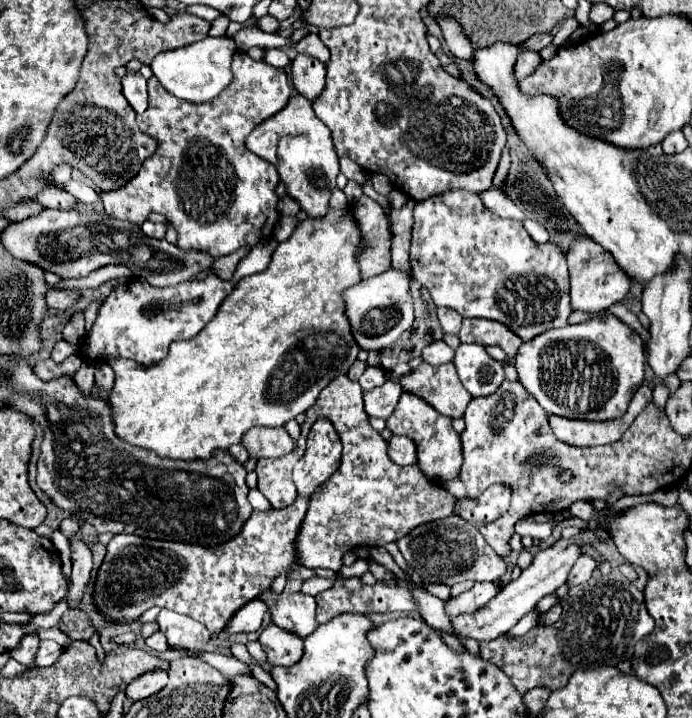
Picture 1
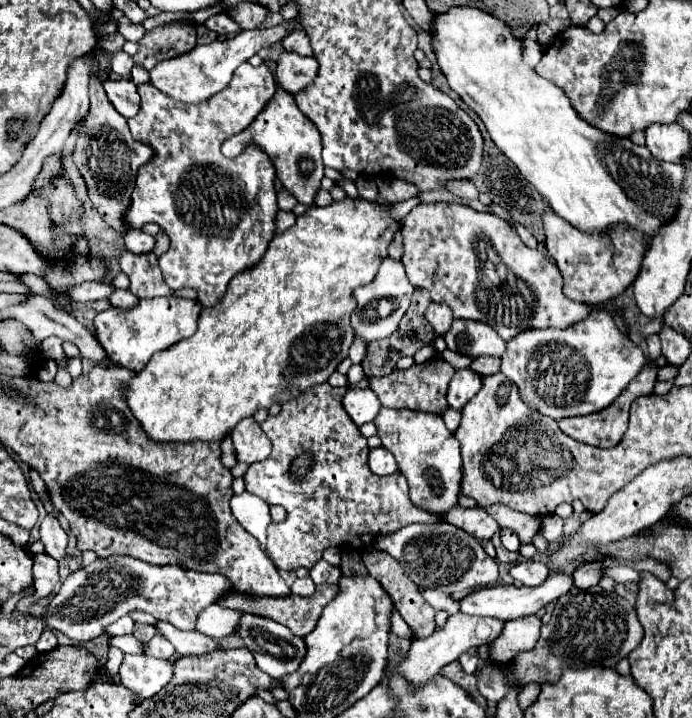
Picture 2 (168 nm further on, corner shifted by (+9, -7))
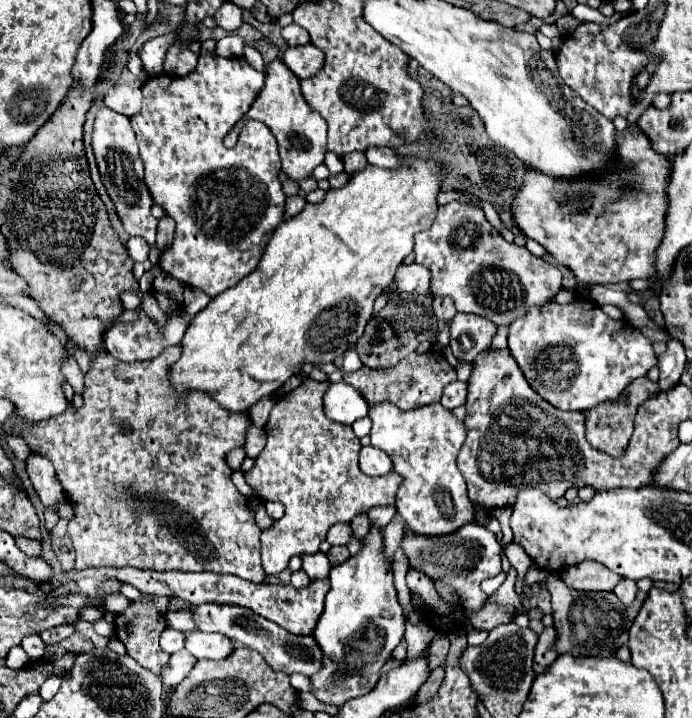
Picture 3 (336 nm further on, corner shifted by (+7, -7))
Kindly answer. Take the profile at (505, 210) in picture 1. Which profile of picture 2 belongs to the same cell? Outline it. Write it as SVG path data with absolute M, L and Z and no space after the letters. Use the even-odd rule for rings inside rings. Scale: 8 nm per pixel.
M457 181L457 183L449 183L449 185L451 185L449 191L463 197L463 199L479 199L479 191L477 191L477 187L473 183Z

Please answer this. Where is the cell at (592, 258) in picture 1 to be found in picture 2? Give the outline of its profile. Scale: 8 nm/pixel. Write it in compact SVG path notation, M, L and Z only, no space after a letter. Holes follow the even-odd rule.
M551 209L543 215L543 223L547 235L545 247L563 275L565 297L579 303L605 305L623 295L625 289L635 281L647 247L635 231L615 225L603 235L585 235L555 215Z

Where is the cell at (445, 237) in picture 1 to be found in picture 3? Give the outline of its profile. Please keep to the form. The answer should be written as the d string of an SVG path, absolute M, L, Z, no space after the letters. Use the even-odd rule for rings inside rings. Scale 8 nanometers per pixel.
M457 201L439 205L437 217L435 217L431 229L415 235L415 251L413 253L415 253L415 263L425 265L433 275L433 281L431 281L433 295L447 295L455 301L457 311L481 315L485 319L491 319L495 325L509 325L513 319L525 315L529 307L533 307L533 305L539 307L539 305L551 301L553 295L561 289L561 271L555 265L531 255L525 247L507 243L491 227L491 223L485 219L481 209L469 207L469 205L463 205Z

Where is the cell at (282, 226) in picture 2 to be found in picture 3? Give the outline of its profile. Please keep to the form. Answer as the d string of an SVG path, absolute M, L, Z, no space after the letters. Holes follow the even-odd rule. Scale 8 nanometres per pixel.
M293 195L293 197L287 197L287 207L285 207L285 217L293 217L297 215L303 207L305 207L305 199L301 195Z

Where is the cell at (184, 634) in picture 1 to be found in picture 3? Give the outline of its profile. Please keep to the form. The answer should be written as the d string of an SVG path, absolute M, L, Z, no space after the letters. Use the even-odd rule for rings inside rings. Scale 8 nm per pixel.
M191 631L187 633L185 639L185 649L191 651L197 659L225 659L227 655L231 655L233 641L227 639L225 635L219 633L203 633L203 631Z

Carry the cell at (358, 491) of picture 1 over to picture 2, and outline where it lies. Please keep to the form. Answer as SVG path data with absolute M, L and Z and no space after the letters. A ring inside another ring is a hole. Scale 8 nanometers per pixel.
M329 383L317 385L285 403L277 417L267 417L261 425L273 443L273 453L265 461L251 463L243 479L249 493L287 511L283 523L271 523L267 529L267 553L277 569L311 569L327 547L347 547L363 553L377 537L391 535L411 523L433 525L441 519L441 515L413 507L407 479L401 473L379 477L369 469L367 439L341 407L345 391L347 387L333 389ZM305 451L313 453L315 467L305 479L293 481L287 469Z

